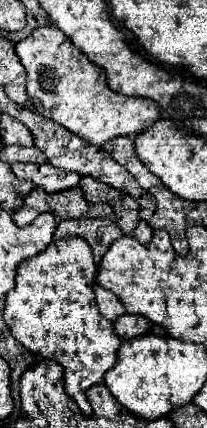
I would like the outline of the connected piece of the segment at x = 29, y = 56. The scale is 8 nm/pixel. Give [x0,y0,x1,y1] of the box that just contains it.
[16,25,158,145]

